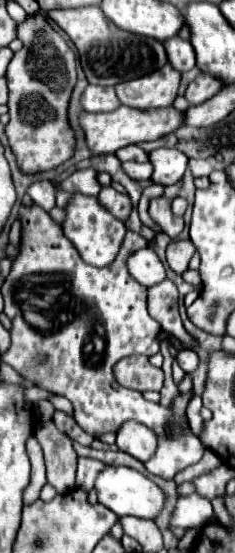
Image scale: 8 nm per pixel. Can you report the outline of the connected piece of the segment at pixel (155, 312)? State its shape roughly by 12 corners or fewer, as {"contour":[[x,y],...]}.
{"contour":[[171,280],[149,288],[149,314],[187,342]]}

